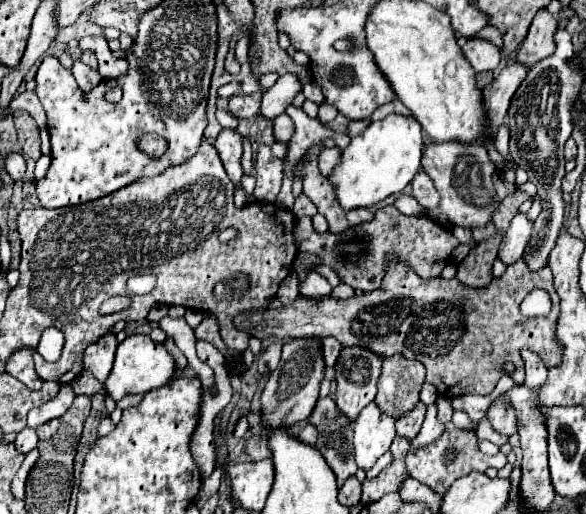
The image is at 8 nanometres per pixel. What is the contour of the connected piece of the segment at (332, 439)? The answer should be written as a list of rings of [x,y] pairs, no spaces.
[[[330,396],[318,400],[308,422],[318,428],[316,446],[336,474],[338,488],[342,488],[342,484],[358,470],[350,440],[350,422],[338,416],[338,408]]]

